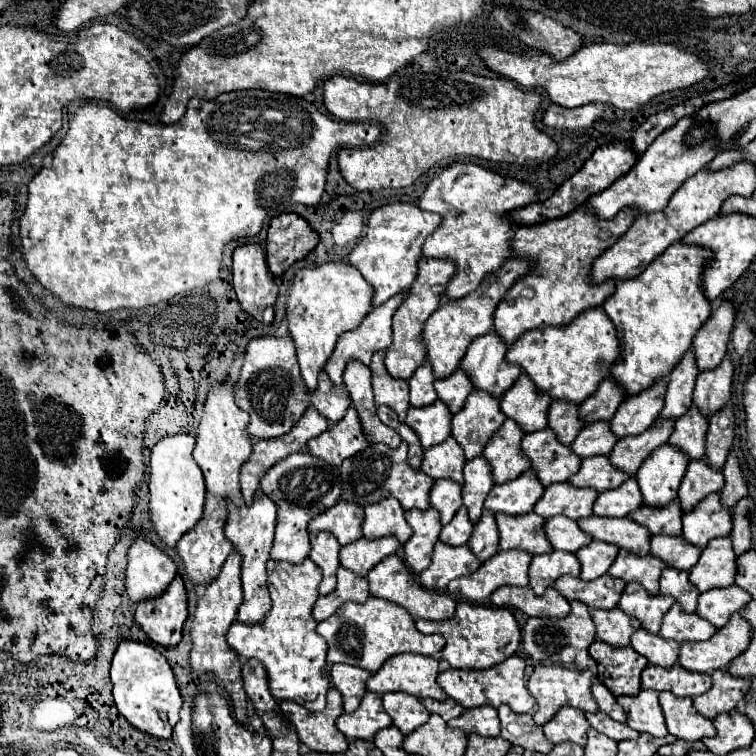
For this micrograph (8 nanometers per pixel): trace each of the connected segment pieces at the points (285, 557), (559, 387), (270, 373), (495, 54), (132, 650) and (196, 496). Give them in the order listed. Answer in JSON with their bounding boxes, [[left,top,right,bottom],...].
[[260,451,342,563],[506,307,620,403],[236,335,352,439],[476,43,708,109],[112,641,182,739],[150,433,204,547]]

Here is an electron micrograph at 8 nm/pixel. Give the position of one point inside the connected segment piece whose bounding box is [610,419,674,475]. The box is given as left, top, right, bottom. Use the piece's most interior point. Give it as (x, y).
(630, 452)

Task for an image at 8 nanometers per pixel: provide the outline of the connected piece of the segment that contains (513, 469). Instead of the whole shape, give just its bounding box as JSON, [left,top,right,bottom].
[482,419,530,483]

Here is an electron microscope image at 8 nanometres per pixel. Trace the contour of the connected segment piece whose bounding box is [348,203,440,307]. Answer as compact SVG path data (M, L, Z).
M394 203L372 211L366 235L348 255L348 261L362 273L362 277L374 285L372 307L382 305L392 295L408 289L416 279L418 261L422 259L422 245L428 235L438 227L440 215L422 211L416 203Z

